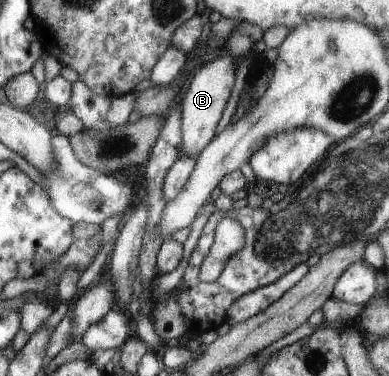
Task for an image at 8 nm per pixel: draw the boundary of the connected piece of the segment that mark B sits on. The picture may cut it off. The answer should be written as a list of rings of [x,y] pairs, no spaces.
[[[240,21],[237,26],[228,34],[224,44],[219,42],[220,53],[203,63],[191,74],[191,78],[185,83],[181,92],[181,116],[180,116],[180,156],[191,155],[197,158],[198,154],[208,145],[213,138],[213,131],[221,112],[229,98],[231,86],[233,86],[233,70],[235,70],[235,58],[249,50],[253,42],[261,38],[261,27],[247,21]]]

